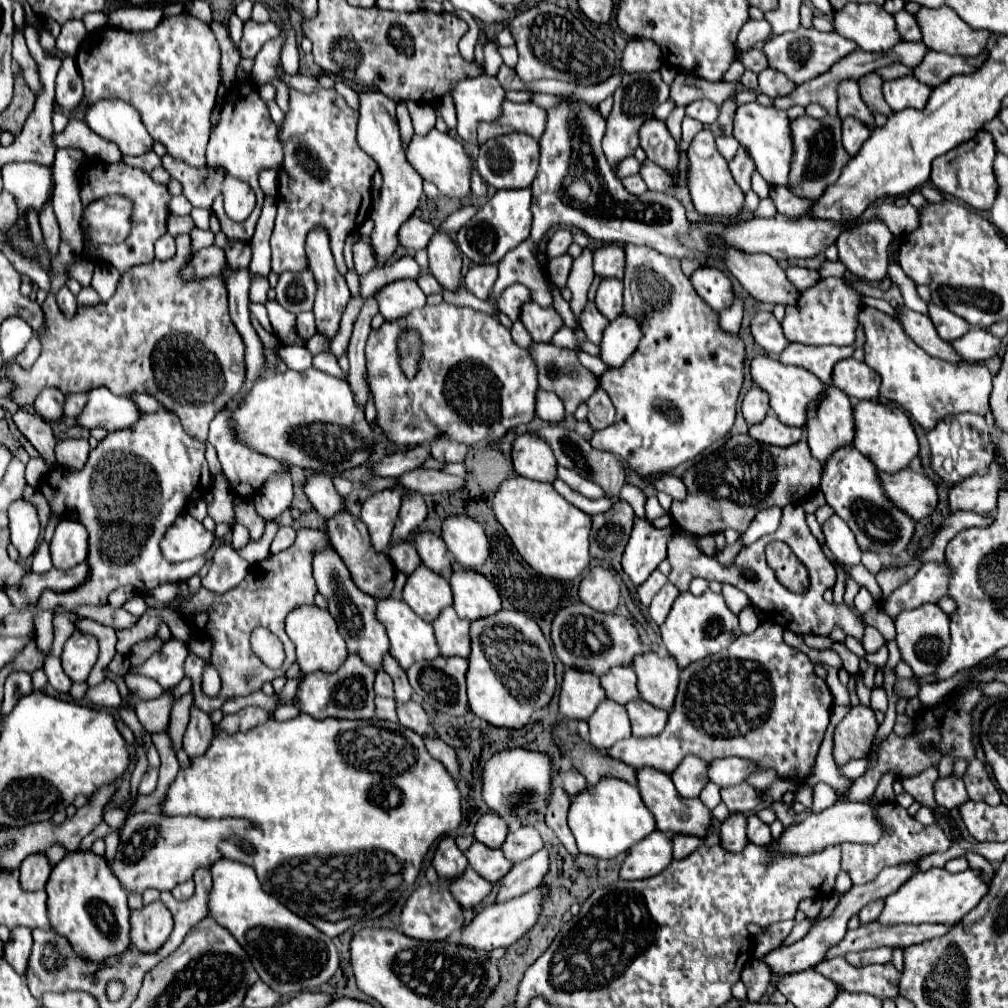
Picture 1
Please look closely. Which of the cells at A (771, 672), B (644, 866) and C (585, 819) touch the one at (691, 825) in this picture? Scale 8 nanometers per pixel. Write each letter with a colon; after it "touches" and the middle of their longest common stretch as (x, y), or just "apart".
A: touches (655, 769)
B: touches (662, 831)
C: touches (645, 806)

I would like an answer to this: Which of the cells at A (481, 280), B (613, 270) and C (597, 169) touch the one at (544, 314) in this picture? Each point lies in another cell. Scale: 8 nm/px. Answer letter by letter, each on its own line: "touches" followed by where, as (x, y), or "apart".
A: apart
B: apart
C: touches (541, 305)

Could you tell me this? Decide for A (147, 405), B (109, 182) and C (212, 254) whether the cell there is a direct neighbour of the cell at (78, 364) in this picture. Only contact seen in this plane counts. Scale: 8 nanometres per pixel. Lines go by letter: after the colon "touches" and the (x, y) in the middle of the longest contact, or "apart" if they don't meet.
A: touches (149, 395)
B: touches (138, 264)
C: touches (194, 278)

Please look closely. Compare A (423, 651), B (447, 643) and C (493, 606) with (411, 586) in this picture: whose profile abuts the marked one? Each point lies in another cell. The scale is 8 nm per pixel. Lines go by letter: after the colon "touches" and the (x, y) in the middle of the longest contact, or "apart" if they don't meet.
A: touches (415, 611)
B: touches (440, 611)
C: touches (450, 589)

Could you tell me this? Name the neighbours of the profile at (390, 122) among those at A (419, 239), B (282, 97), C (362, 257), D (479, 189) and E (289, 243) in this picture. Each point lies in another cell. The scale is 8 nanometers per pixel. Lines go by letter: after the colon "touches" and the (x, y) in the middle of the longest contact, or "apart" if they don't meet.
A: touches (401, 225)
B: apart
C: touches (373, 250)
D: apart
E: touches (361, 147)

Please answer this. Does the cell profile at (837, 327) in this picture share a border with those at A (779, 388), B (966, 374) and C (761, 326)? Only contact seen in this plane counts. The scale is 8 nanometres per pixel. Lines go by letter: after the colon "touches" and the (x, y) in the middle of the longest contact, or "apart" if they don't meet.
A: apart
B: touches (857, 314)
C: touches (784, 333)

